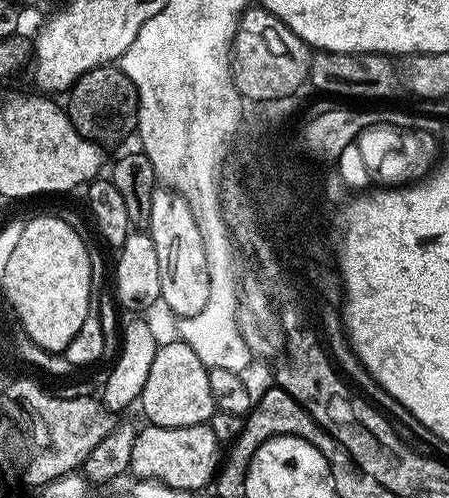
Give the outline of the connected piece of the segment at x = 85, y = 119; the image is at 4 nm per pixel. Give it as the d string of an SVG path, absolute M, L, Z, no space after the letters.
M106 65L83 73L76 85L69 88L67 98L69 120L82 139L106 145L105 143L117 143L129 134L132 136L137 130L137 90L131 77L127 77L120 66Z

